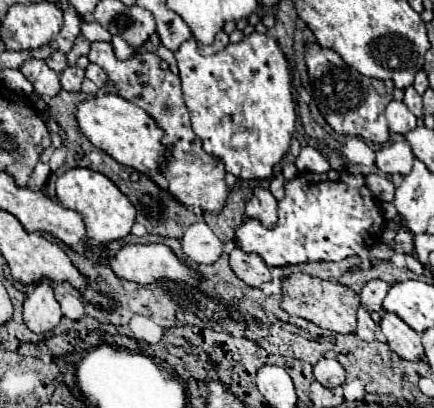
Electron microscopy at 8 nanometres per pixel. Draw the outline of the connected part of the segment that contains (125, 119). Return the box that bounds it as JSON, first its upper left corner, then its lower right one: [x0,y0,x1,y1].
[76,95,164,173]

